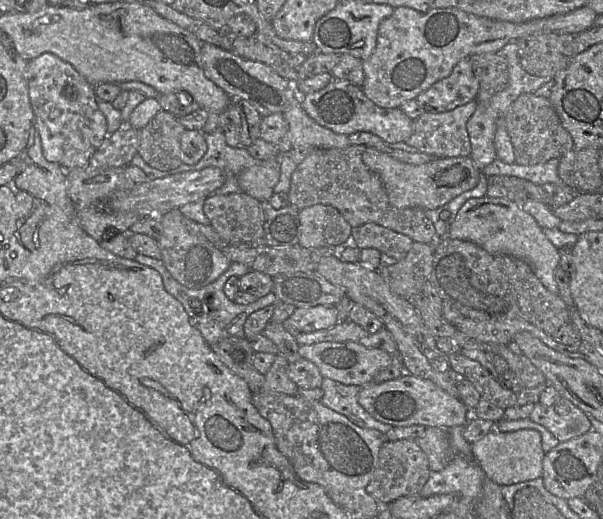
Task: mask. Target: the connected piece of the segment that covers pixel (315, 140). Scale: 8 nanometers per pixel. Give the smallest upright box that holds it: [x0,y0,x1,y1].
[283,90,350,149]

